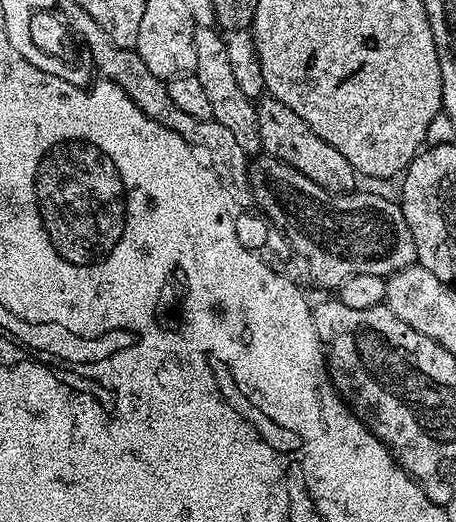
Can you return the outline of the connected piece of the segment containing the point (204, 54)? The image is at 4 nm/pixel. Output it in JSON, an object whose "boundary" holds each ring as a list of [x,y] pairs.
{"boundary":[[[195,28],[195,76],[199,83],[203,83],[203,92],[207,94],[207,99],[211,102],[213,120],[223,123],[231,135],[235,135],[235,140],[239,142],[239,147],[250,155],[257,155],[262,152],[261,140],[257,134],[257,107],[247,95],[243,95],[231,72],[231,62],[227,56],[227,43],[216,28],[198,29]]]}

